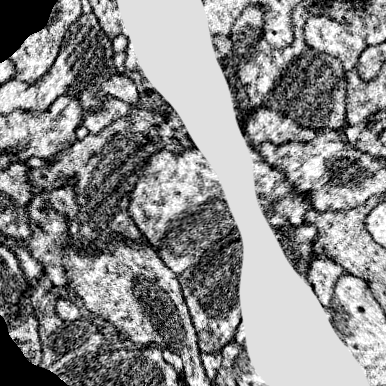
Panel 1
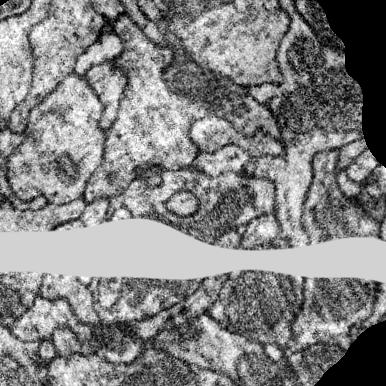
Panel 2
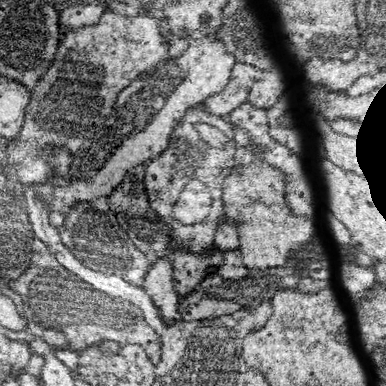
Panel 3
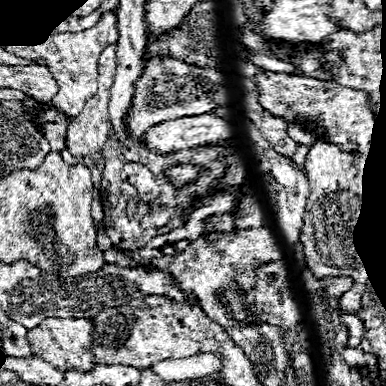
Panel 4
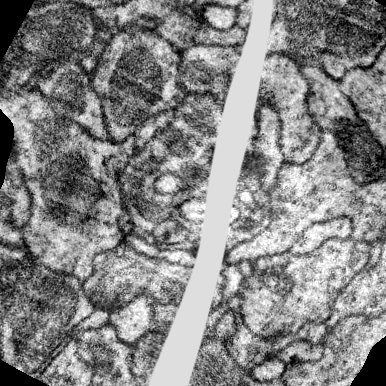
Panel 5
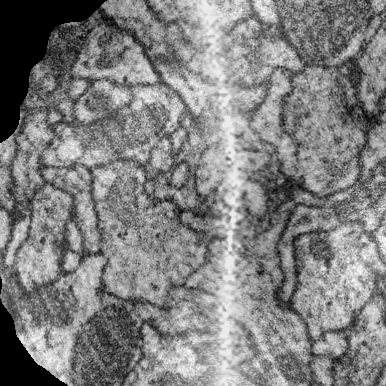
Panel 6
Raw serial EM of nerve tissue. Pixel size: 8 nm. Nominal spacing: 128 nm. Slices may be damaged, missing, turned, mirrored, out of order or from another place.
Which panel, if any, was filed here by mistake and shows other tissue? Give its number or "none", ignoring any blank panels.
none

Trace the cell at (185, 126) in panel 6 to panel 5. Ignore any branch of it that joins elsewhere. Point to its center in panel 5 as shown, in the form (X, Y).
(75, 187)

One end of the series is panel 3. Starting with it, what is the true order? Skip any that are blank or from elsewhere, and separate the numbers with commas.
3, 2, 5, 6, 4, 1

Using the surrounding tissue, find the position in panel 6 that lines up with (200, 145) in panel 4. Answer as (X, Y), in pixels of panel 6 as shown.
(189, 158)

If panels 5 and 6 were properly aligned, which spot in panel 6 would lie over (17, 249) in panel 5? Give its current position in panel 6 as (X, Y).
(262, 1)

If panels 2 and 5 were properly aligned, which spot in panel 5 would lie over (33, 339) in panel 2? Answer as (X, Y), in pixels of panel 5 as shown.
(112, 309)

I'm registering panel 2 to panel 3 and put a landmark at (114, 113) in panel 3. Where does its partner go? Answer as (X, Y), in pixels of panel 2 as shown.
(144, 362)

